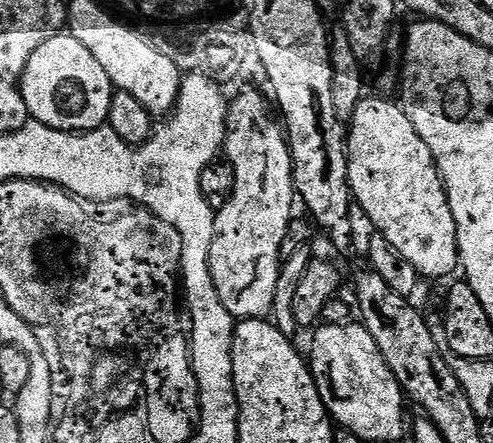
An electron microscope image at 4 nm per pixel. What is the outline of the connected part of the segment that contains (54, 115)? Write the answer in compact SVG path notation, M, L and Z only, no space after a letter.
M58 34L43 42L43 46L39 46L35 54L31 54L31 62L27 62L27 70L21 79L23 102L27 102L30 117L36 123L46 124L48 128L60 132L89 132L93 128L102 127L109 119L114 91L111 78L107 78L107 70L99 66L95 54L91 54L91 50L83 46L83 42L68 34Z

